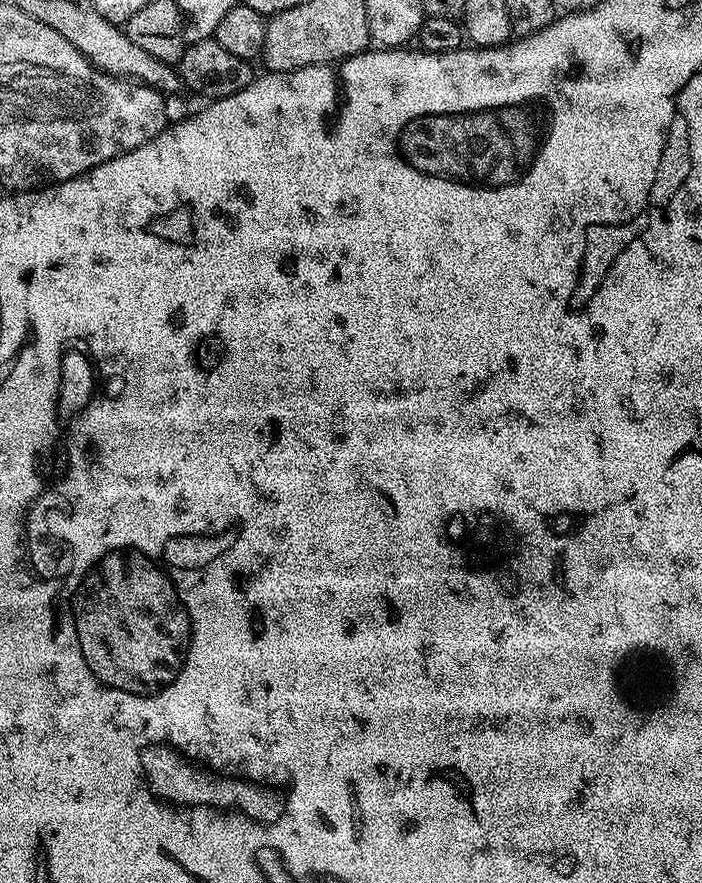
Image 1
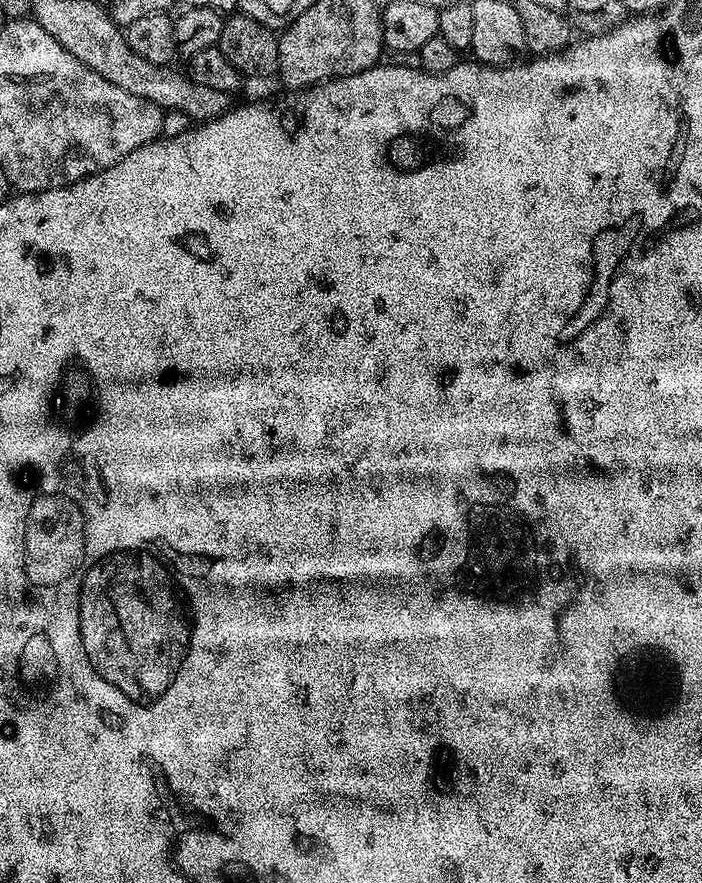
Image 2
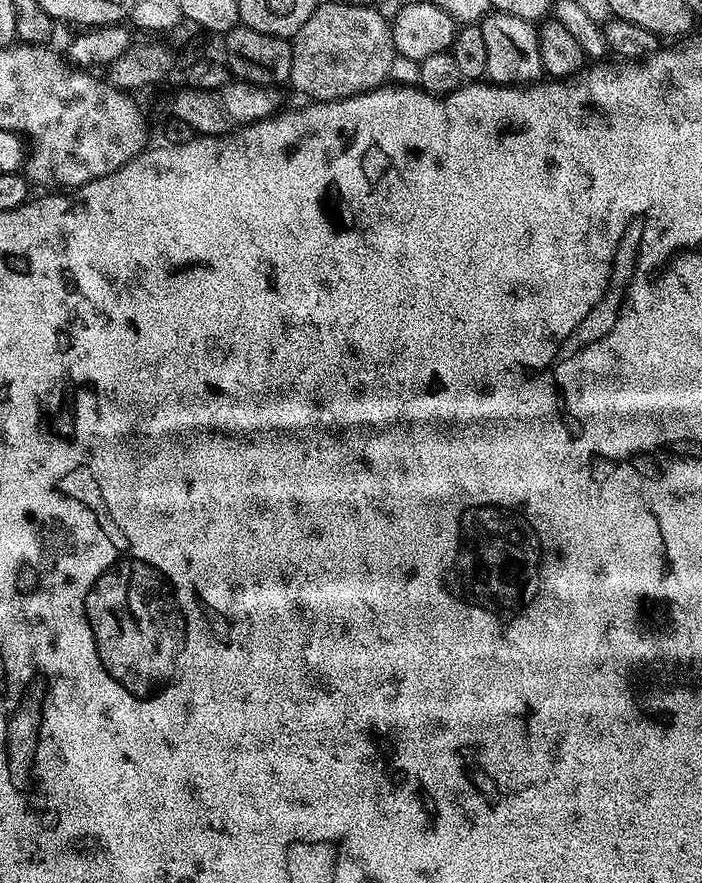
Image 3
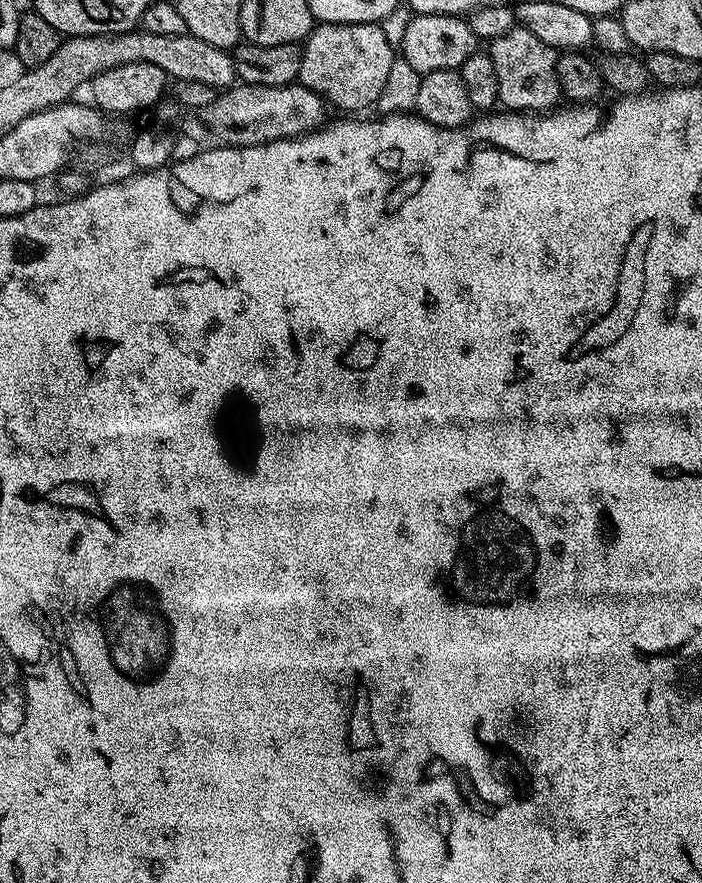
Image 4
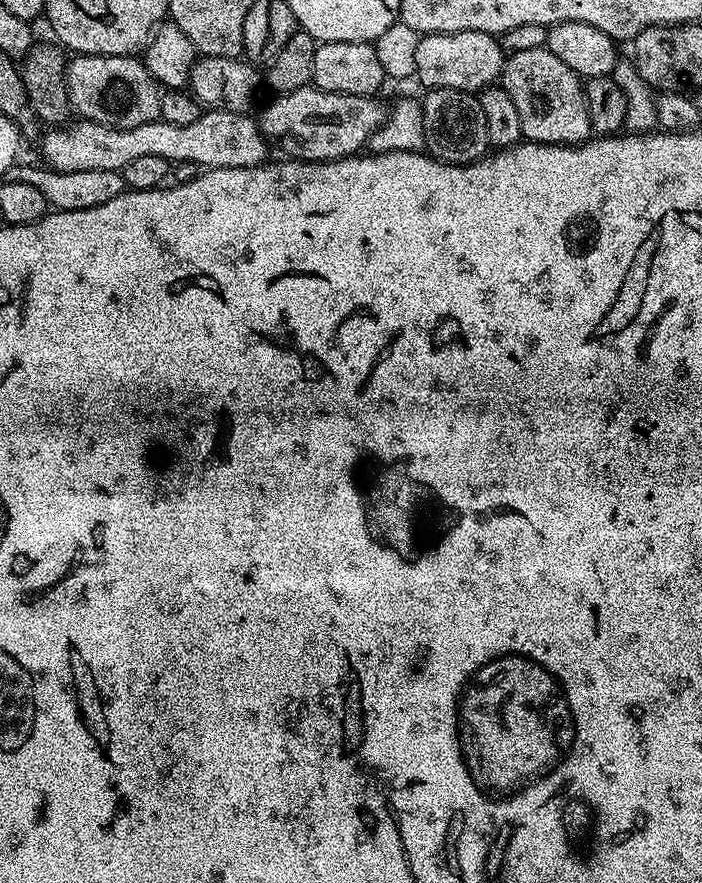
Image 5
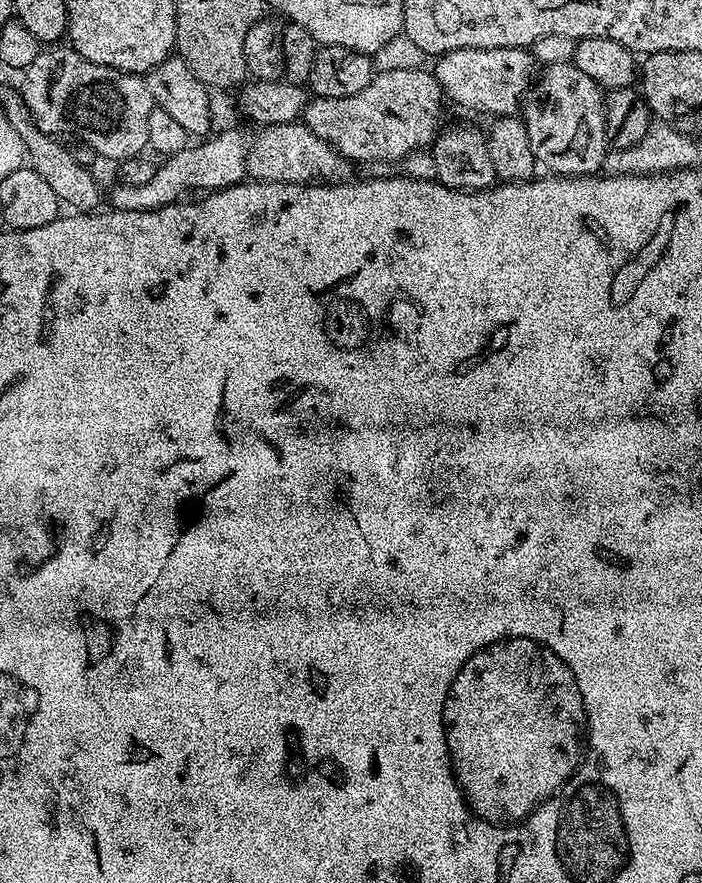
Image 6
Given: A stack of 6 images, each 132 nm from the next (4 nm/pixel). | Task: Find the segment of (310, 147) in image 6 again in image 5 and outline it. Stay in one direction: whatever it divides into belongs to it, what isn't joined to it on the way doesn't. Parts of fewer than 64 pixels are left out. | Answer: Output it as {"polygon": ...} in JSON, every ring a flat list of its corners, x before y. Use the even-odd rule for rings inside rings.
{"polygon":[[215,110,201,111,198,122,190,122,190,126,174,126,165,120,151,120,142,126,133,128,107,128,96,124,92,120,77,119,71,127,53,127,45,131,44,136,44,160,43,163,50,169,58,172,70,172,80,170,123,170,134,158,166,158,173,165,182,162,194,162,201,169,210,168,257,168,269,159,269,141,265,140,260,132,260,125,251,115,243,112,217,112]]}

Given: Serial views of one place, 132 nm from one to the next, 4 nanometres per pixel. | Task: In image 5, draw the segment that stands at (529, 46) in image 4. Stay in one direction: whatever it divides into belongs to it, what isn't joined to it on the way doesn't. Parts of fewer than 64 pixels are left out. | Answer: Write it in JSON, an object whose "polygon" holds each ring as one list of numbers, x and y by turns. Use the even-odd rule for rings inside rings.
{"polygon":[[546,46,518,50,504,61,502,87,518,109,522,137,533,144,583,144,593,135,582,78]]}

